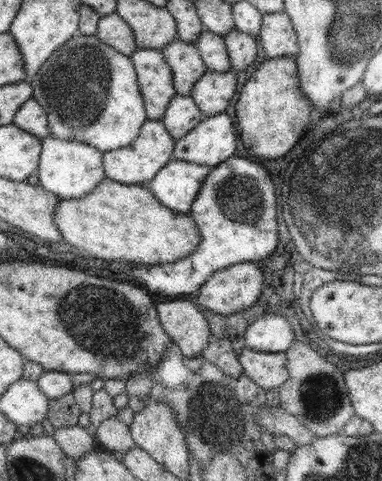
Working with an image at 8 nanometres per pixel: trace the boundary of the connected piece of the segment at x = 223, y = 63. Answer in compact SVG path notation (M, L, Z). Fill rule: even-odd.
M204 29L195 44L208 70L219 73L231 70L231 60L223 36Z

